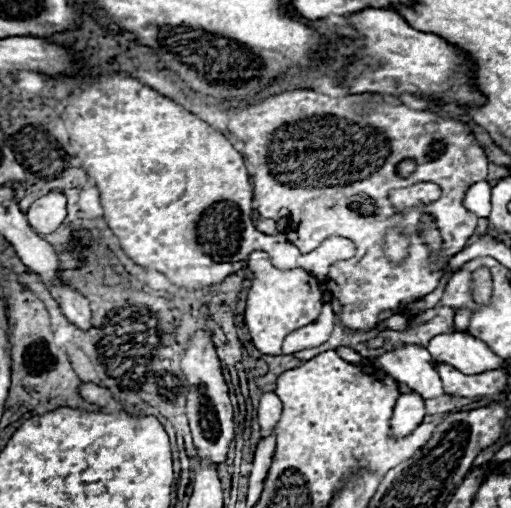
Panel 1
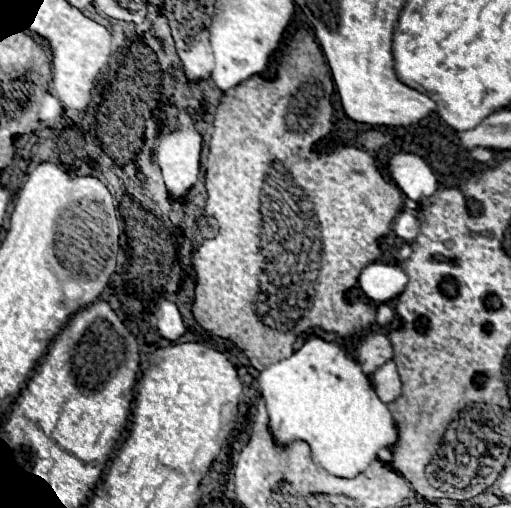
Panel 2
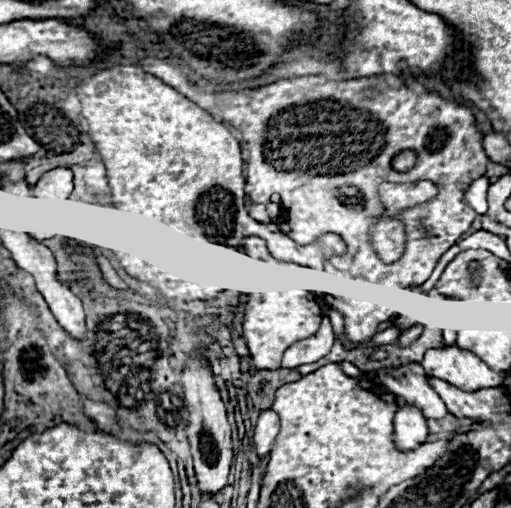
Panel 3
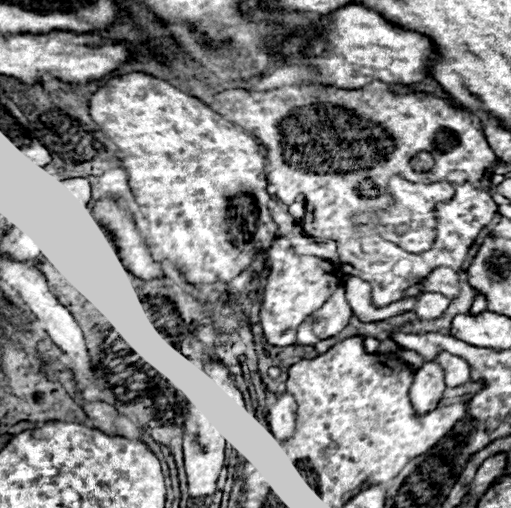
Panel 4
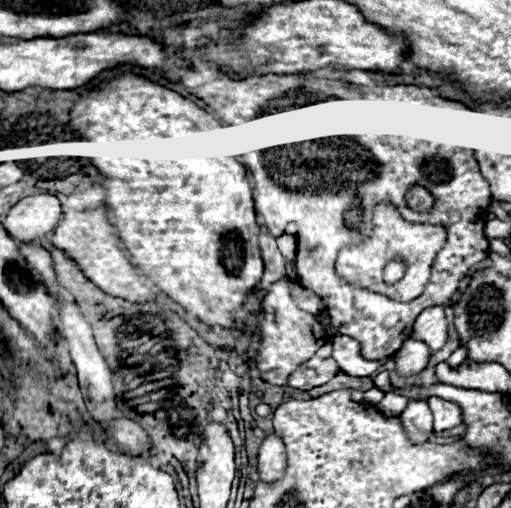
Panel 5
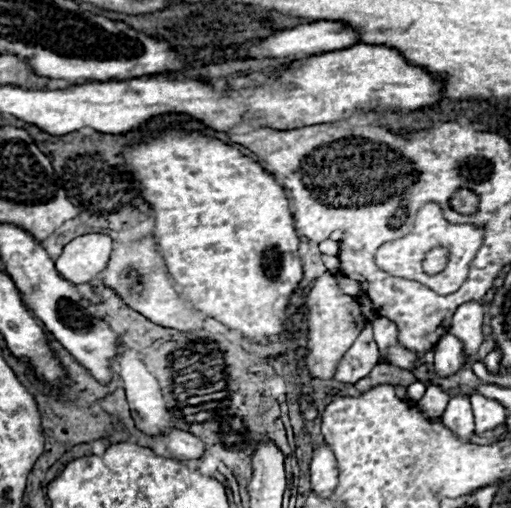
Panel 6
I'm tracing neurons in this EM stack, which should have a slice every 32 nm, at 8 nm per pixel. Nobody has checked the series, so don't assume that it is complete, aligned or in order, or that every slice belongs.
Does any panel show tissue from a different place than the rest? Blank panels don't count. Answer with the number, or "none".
2

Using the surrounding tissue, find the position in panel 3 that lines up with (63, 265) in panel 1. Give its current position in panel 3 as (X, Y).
(57, 267)

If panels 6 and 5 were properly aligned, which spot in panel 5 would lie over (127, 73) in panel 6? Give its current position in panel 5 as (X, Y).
(82, 30)

